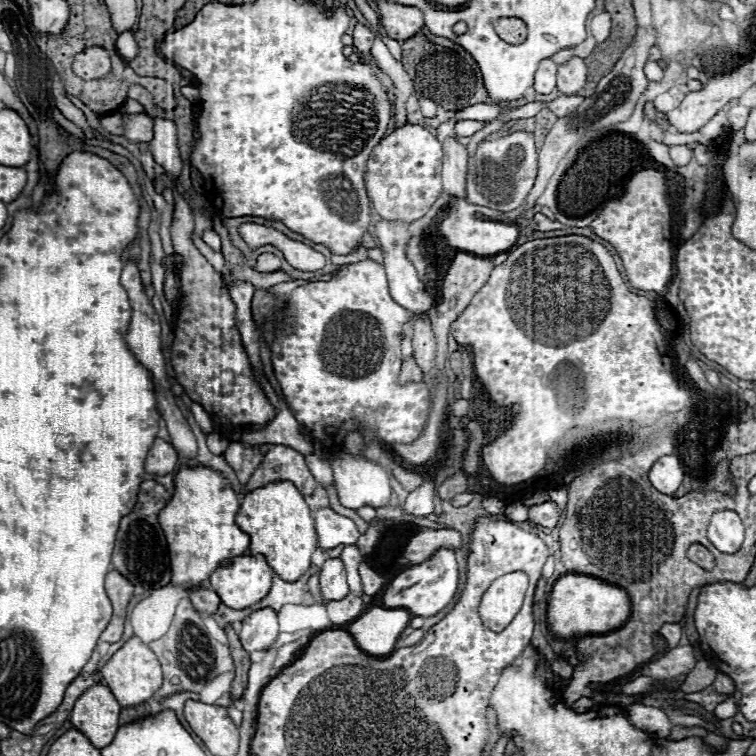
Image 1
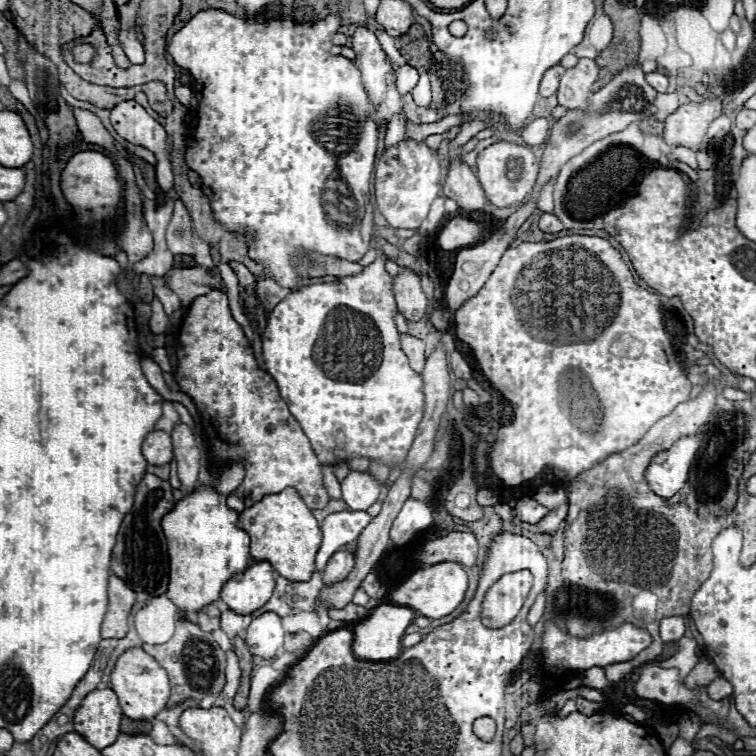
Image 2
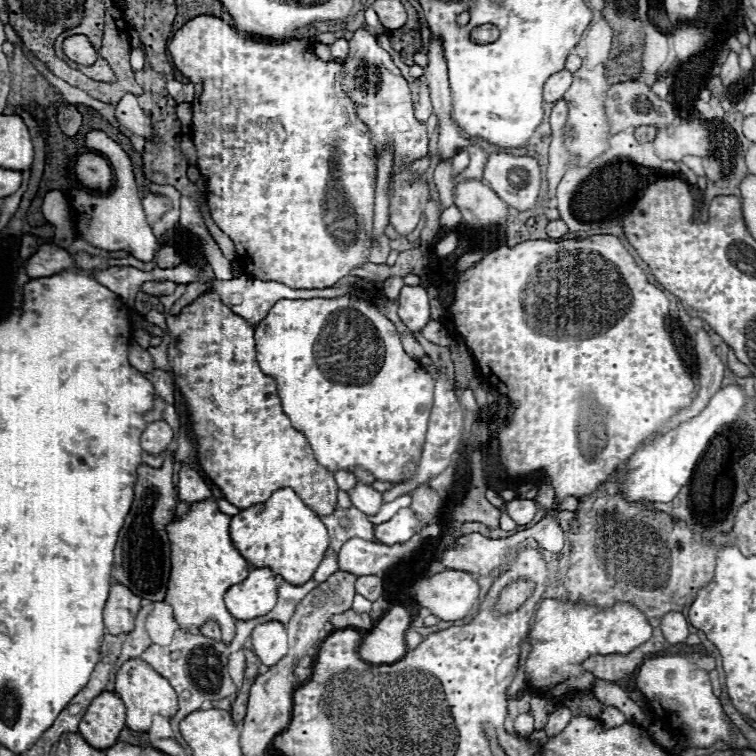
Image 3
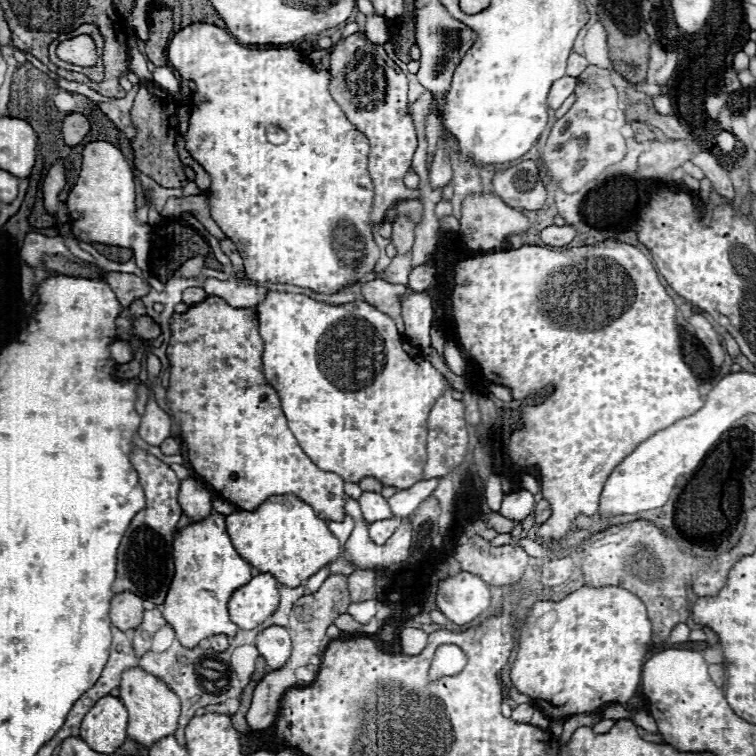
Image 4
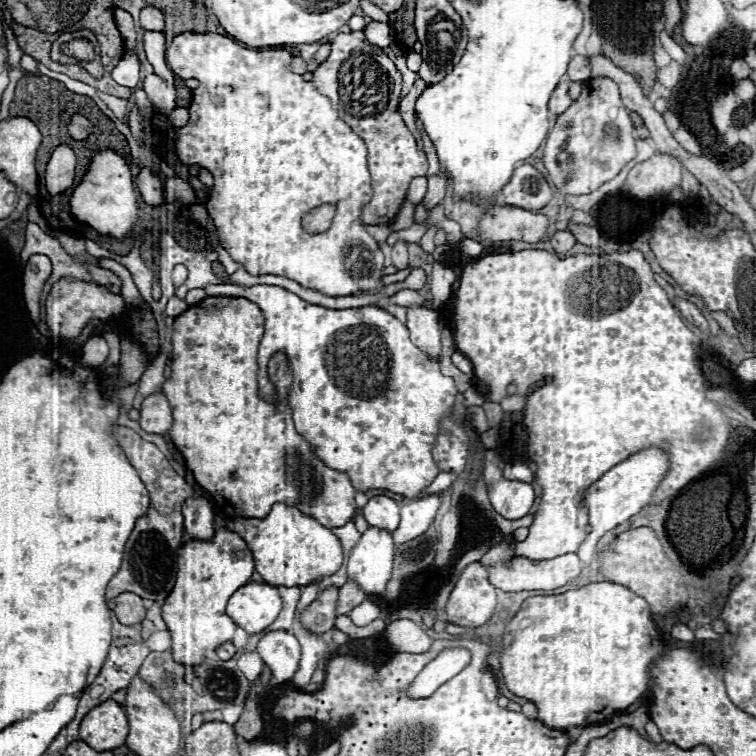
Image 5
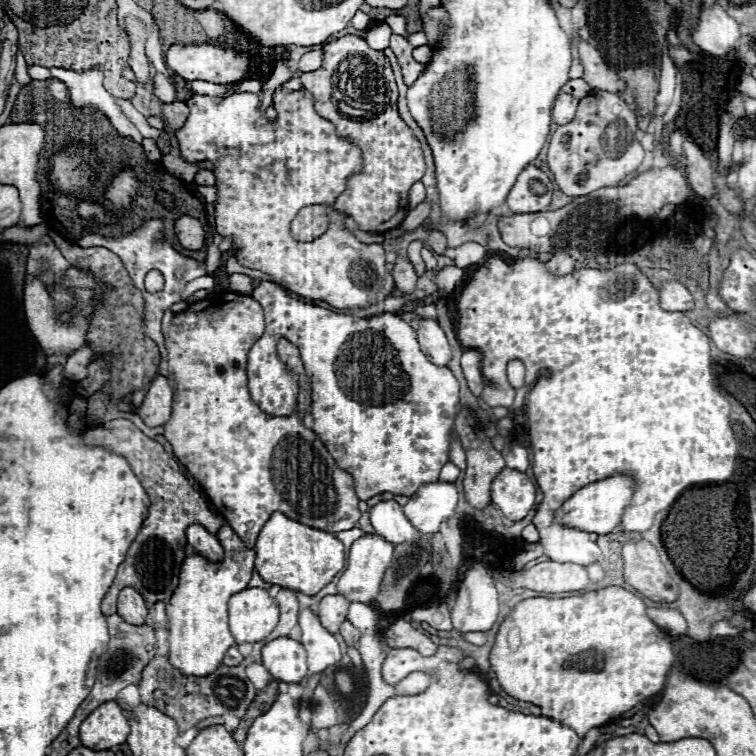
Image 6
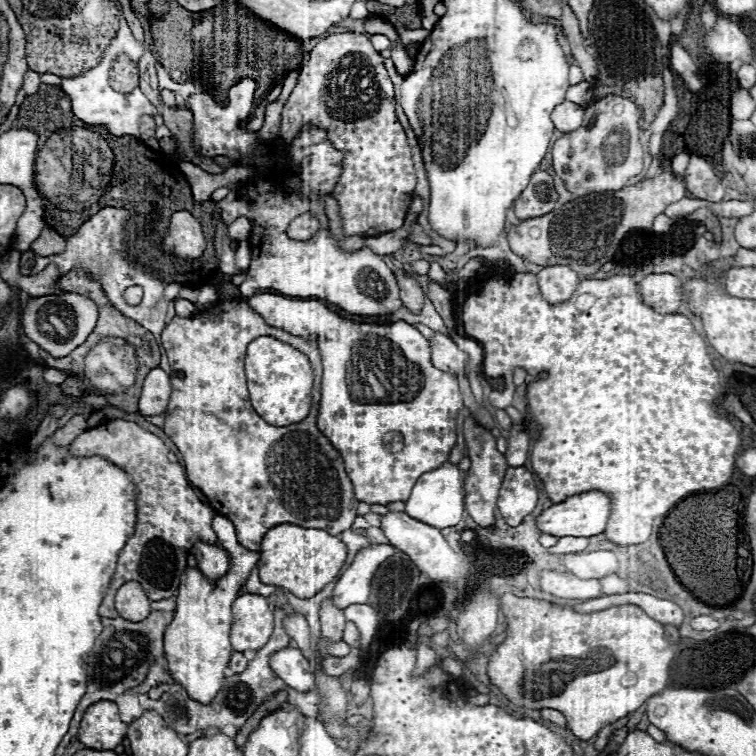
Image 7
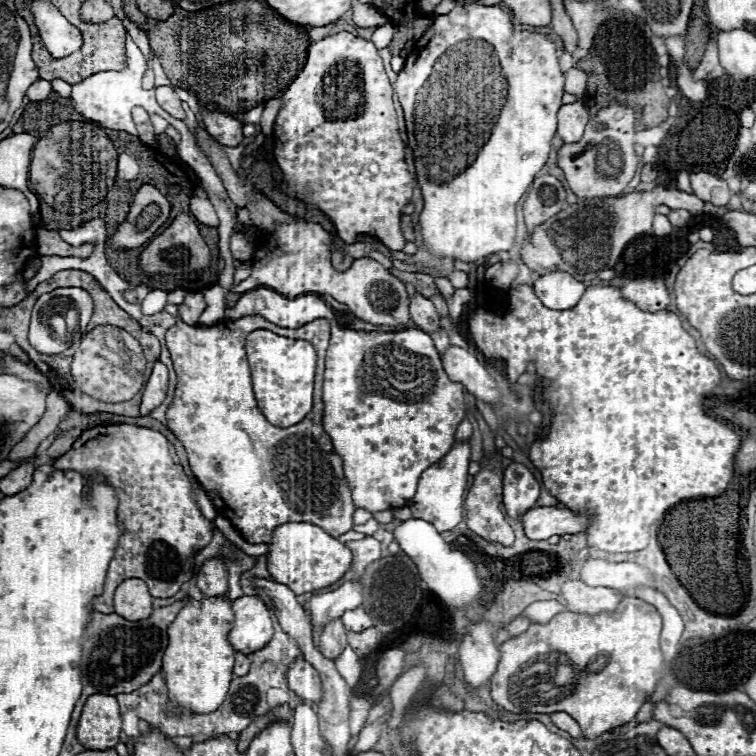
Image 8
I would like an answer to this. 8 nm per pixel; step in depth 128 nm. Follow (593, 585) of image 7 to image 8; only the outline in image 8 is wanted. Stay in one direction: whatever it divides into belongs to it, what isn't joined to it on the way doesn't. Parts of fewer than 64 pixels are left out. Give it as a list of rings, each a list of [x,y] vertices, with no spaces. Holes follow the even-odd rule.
[[[580,580],[566,582],[562,586],[562,596],[566,598],[566,606],[572,612],[590,614],[590,616],[600,614],[600,612],[614,612],[618,608],[620,600],[622,600],[610,588],[604,588],[604,586],[592,588],[592,586],[586,586]]]

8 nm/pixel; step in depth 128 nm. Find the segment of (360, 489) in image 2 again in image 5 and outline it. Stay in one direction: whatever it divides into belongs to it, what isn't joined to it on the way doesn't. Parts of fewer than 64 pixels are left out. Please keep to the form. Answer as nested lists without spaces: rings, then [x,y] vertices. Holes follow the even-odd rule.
[[[374,496],[362,510],[366,522],[370,526],[394,532],[400,524],[400,504],[386,496]]]

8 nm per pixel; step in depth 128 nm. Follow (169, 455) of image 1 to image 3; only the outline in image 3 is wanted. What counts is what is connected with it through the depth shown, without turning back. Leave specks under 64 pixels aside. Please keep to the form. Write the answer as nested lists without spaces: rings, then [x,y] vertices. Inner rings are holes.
[[[158,420],[158,422],[150,422],[146,426],[146,430],[142,432],[142,450],[146,450],[148,454],[160,454],[166,450],[166,446],[172,442],[172,428],[168,426],[166,420]]]

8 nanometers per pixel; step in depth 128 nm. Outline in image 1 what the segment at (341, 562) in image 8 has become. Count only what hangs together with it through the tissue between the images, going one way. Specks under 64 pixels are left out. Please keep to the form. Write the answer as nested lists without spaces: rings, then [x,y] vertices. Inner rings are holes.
[[[270,482],[244,496],[236,524],[250,534],[250,552],[264,554],[272,570],[288,582],[298,580],[310,568],[310,556],[318,548],[314,518],[304,496],[292,482]]]

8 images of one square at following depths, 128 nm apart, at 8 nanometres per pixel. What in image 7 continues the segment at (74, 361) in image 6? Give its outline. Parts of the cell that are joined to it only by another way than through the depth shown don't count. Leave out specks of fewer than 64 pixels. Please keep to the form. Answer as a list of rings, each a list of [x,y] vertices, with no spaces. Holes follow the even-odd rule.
[[[46,368],[44,374],[42,374],[42,380],[44,380],[46,386],[58,386],[58,384],[62,384],[66,378],[68,378],[66,372],[60,372],[60,370],[54,370],[54,368]]]

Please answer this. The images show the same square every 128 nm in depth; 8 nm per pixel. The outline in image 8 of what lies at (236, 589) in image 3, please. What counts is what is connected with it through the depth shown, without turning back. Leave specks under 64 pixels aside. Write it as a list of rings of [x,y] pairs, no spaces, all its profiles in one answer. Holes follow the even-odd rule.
[[[242,596],[232,602],[234,622],[228,640],[236,652],[254,654],[272,638],[272,620],[258,596]]]

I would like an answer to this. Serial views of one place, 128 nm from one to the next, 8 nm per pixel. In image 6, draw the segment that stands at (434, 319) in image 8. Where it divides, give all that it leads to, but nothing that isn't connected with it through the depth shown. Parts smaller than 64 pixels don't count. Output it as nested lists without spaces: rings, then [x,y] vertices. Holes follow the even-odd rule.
[[[400,256],[396,258],[392,276],[394,276],[398,292],[402,292],[404,296],[412,296],[416,292],[416,280],[418,280],[418,276],[416,276],[412,264],[406,258],[400,258]]]

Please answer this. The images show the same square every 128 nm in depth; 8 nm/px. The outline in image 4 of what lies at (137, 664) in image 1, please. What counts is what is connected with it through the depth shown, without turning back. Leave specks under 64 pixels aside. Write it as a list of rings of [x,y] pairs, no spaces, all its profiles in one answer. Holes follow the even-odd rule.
[[[130,668],[122,674],[120,682],[120,700],[128,708],[130,720],[128,720],[128,738],[134,742],[150,748],[158,740],[172,736],[178,728],[178,716],[180,716],[180,700],[178,696],[156,676],[150,676],[142,668]]]

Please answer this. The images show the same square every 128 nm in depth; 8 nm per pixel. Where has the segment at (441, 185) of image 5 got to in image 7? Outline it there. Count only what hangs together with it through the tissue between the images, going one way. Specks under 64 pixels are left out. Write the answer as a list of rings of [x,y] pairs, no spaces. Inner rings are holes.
[[[408,214],[404,226],[396,232],[388,232],[388,234],[382,234],[376,238],[366,238],[364,248],[370,248],[376,254],[394,254],[400,248],[400,240],[408,238],[408,226],[412,222],[416,222],[416,214]]]

